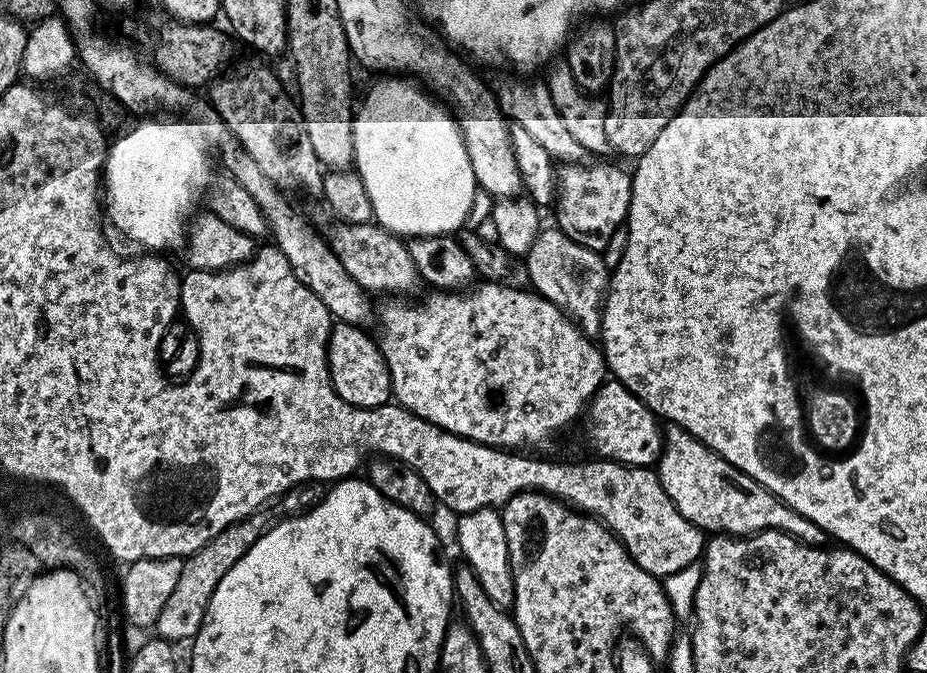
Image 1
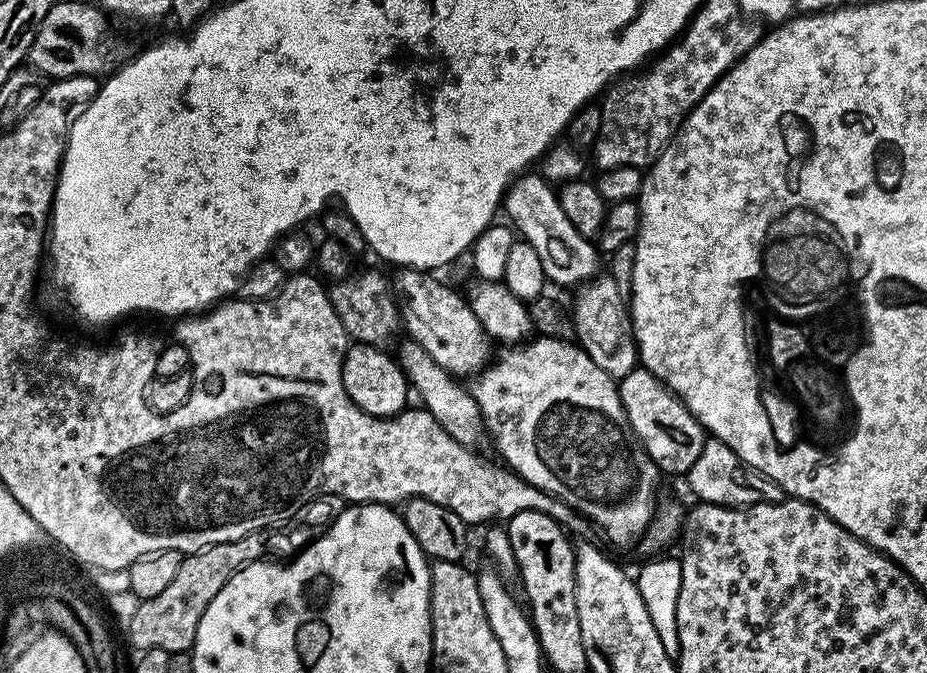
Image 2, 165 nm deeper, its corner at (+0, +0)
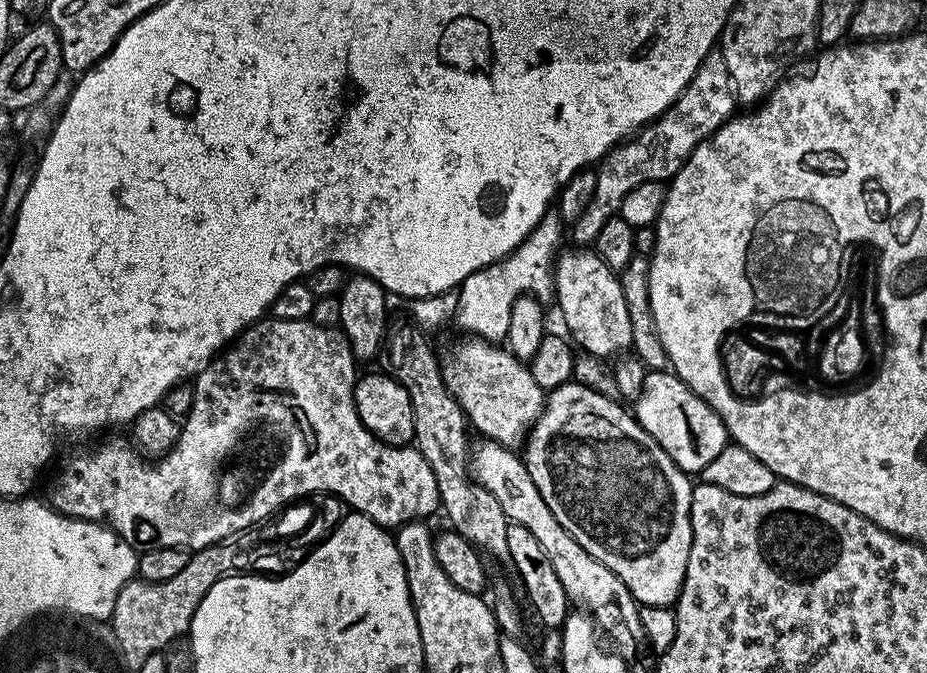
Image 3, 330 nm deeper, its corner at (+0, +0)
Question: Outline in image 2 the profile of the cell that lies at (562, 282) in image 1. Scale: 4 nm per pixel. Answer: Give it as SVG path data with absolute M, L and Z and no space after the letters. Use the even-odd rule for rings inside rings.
M611 275L602 276L591 281L592 296L577 298L576 305L570 308L570 315L576 325L575 341L590 358L594 358L601 370L606 370L606 374L618 382L638 367L640 349L636 347L632 333L632 317L625 293L618 290L618 282L614 282Z

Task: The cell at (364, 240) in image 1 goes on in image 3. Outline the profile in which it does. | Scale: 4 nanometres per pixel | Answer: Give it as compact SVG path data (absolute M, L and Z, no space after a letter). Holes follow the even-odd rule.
M473 335L464 339L468 340L458 341L449 350L448 357L446 355L443 357L442 367L446 386L452 391L452 397L460 404L464 415L468 417L471 427L481 432L479 434L481 437L494 440L513 450L519 449L527 441L532 423L544 411L546 390L535 382L529 365L512 355L507 347Z

